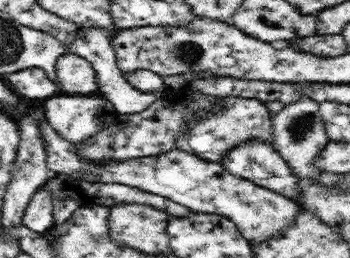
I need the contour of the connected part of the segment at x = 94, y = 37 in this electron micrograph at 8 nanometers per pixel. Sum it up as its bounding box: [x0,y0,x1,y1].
[72,28,155,115]

